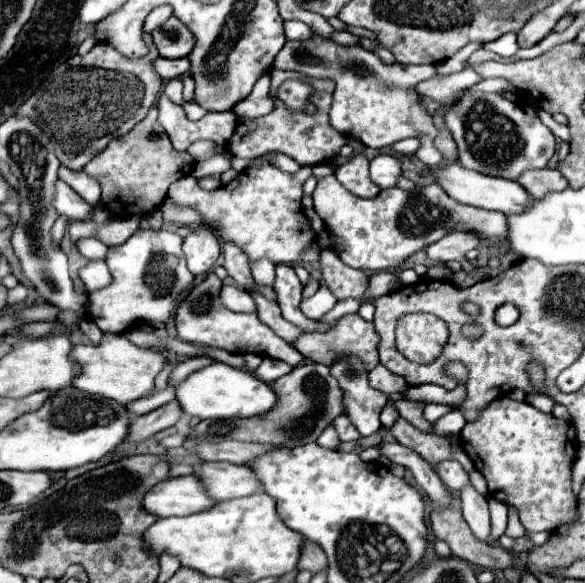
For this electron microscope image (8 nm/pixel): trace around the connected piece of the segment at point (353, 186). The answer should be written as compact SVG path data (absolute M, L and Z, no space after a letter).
M354 151L354 153L356 155L352 155L348 161L340 163L334 169L334 175L350 193L354 193L358 197L376 197L380 189L368 177L366 155L364 155L364 151Z

